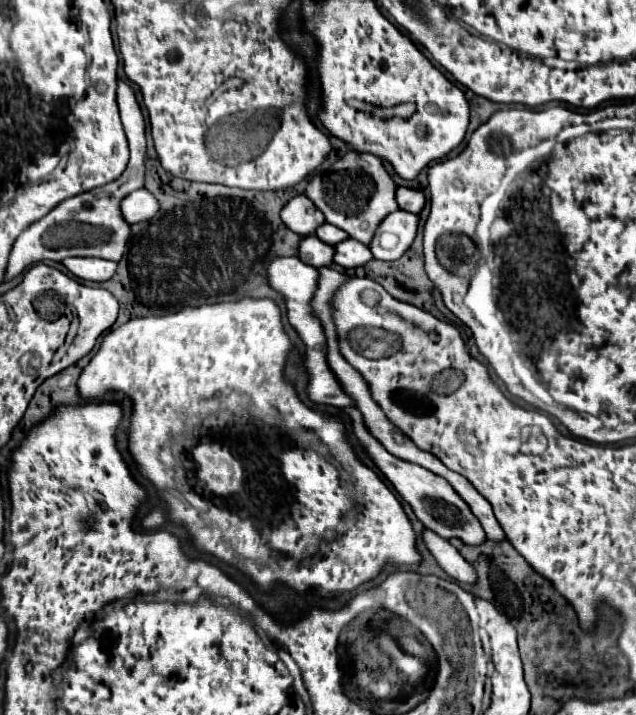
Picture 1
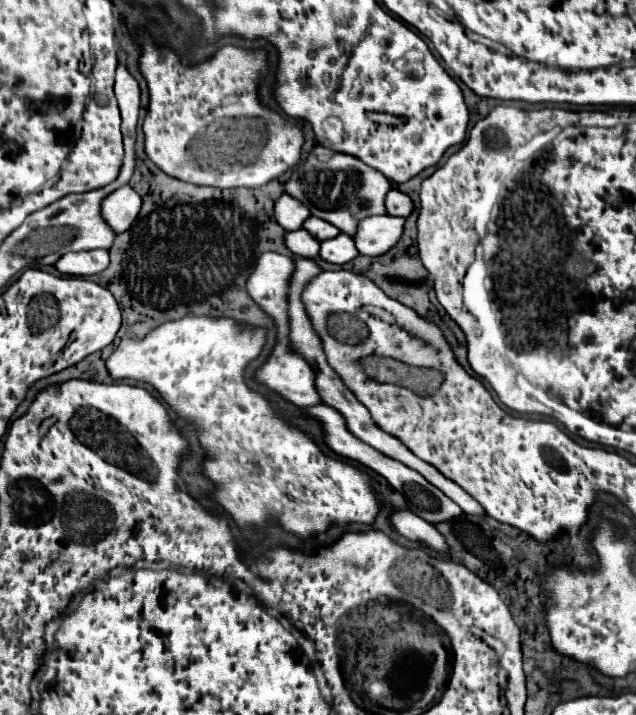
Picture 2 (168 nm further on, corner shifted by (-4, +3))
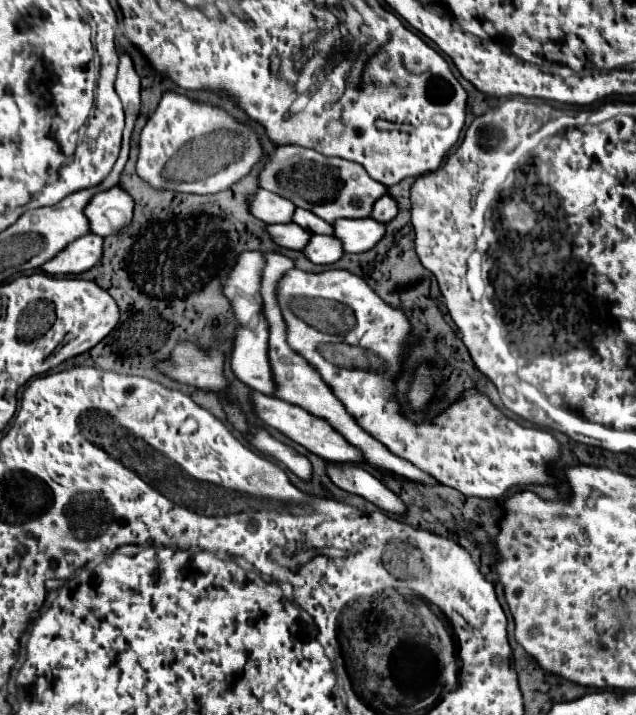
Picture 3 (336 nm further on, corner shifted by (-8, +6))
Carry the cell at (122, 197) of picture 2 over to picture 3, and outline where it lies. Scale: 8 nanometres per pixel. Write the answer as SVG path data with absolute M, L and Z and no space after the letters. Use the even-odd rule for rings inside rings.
M112 187L108 191L96 193L86 207L90 229L100 237L124 229L130 223L132 215L134 215L134 199L122 187Z

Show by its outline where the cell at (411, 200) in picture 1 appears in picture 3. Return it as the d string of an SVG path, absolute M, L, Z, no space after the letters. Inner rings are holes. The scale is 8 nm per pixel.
M386 193L386 195L374 205L374 211L372 211L370 217L374 217L376 221L388 223L388 221L392 221L396 215L398 215L398 203L396 203L396 199L394 199L392 195Z

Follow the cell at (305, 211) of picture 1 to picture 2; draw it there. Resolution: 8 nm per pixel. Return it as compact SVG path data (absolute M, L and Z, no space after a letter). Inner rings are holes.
M282 194L276 204L274 204L274 220L284 228L284 230L298 230L302 228L302 222L310 216L310 210L298 200L294 200L288 194Z

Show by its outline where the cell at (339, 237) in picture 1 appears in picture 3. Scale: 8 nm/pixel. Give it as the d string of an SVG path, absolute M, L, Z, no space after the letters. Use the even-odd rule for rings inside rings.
M296 209L294 213L294 221L298 225L302 225L308 233L318 233L318 235L332 235L334 227L326 221L322 221L318 215L306 211L306 209Z

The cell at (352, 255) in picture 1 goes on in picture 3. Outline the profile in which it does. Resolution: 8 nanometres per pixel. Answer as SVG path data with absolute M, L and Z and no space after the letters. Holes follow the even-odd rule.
M312 235L310 243L304 249L304 255L318 265L332 265L336 263L342 253L342 243L338 237L326 237L326 235Z

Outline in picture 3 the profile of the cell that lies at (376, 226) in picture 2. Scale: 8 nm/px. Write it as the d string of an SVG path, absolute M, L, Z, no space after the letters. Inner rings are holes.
M372 217L338 219L334 223L334 235L342 241L346 253L364 253L370 251L386 235L386 225L374 221Z

